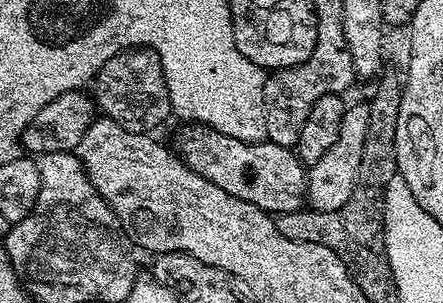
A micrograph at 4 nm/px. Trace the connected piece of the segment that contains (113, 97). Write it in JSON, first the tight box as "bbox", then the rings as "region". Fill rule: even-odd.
{"bbox":[92,48,171,134],"region":[[[131,48],[121,50],[112,60],[108,60],[100,68],[98,75],[92,79],[92,97],[96,103],[97,109],[105,117],[110,118],[113,122],[119,122],[125,130],[131,130],[137,134],[154,132],[154,129],[165,120],[171,117],[170,93],[166,87],[166,77],[162,71],[162,62],[158,59],[157,54],[149,48]]]}

